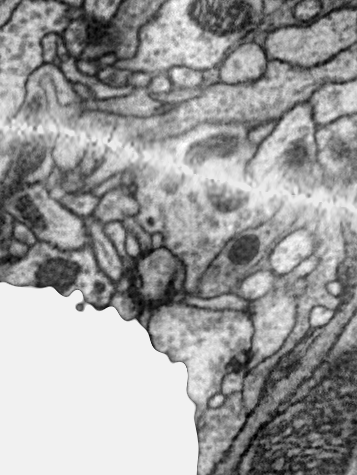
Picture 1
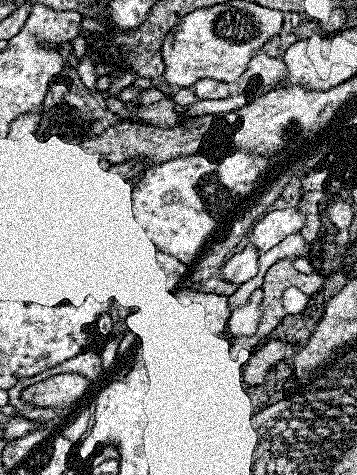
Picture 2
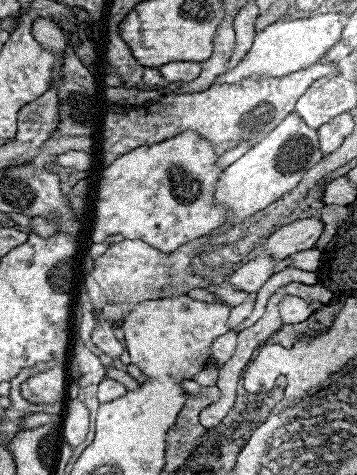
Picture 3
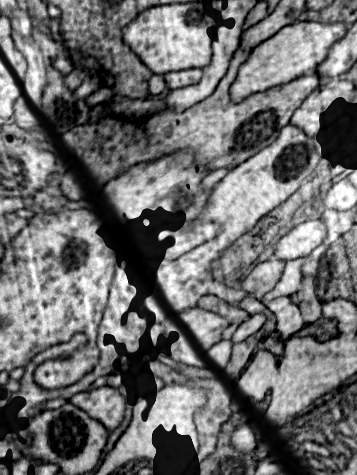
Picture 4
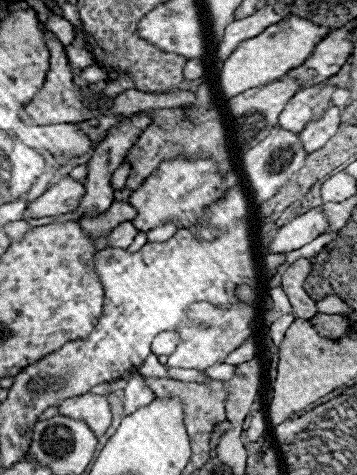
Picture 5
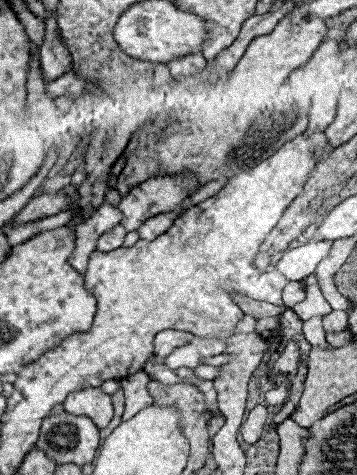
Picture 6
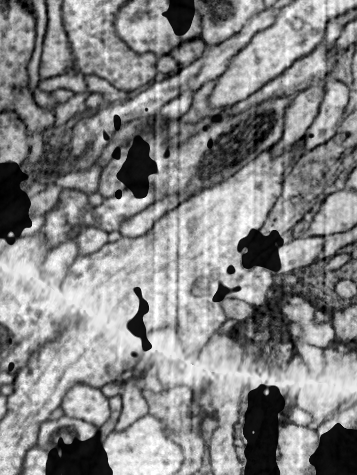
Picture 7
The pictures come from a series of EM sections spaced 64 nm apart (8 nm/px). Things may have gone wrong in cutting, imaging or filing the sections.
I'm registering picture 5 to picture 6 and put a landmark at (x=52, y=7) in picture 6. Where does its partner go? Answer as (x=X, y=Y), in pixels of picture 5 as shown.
(x=75, y=3)

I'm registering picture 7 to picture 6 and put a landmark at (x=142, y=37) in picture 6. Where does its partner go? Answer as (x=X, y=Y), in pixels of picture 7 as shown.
(x=145, y=32)

